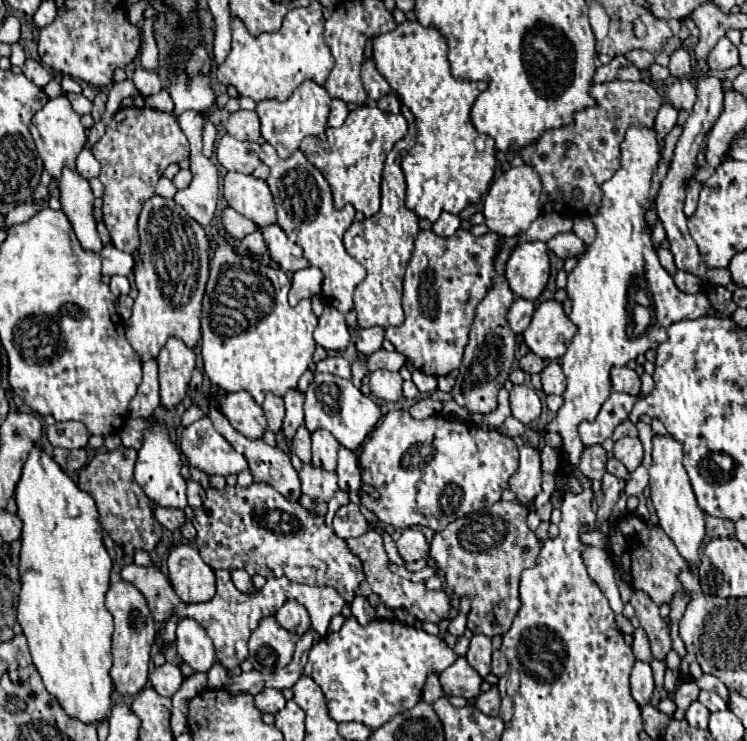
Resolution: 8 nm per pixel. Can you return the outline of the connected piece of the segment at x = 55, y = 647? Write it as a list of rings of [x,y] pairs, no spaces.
[[[39,447],[33,449],[33,459],[23,465],[23,475],[15,489],[15,501],[19,505],[17,515],[23,521],[19,573],[21,593],[17,607],[17,621],[23,627],[23,635],[29,641],[31,659],[43,677],[45,689],[57,699],[61,709],[83,723],[99,725],[111,711],[111,635],[113,617],[105,609],[105,593],[109,589],[111,557],[103,545],[103,529],[97,521],[95,501],[79,491],[79,487],[61,471],[61,467],[45,455]]]

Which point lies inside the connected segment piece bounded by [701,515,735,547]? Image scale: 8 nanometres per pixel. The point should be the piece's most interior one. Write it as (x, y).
(714, 527)

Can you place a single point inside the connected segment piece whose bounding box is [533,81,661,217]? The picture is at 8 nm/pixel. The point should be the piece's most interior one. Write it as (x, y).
(573, 161)

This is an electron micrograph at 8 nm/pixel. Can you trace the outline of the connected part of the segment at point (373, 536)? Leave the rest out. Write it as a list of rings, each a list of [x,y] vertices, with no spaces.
[[[369,531],[367,535],[363,537],[357,537],[357,539],[347,539],[347,547],[349,551],[353,551],[353,555],[357,555],[363,563],[363,571],[365,571],[365,579],[357,591],[357,597],[361,595],[371,595],[371,593],[377,593],[381,603],[387,607],[387,609],[405,609],[409,615],[413,615],[417,621],[429,621],[429,623],[441,623],[443,619],[449,619],[449,611],[451,611],[451,599],[445,591],[431,591],[425,587],[425,581],[419,581],[419,583],[413,583],[409,579],[403,579],[401,575],[393,573],[391,571],[391,563],[389,563],[389,557],[387,557],[387,551],[383,547],[383,539],[377,531]]]

